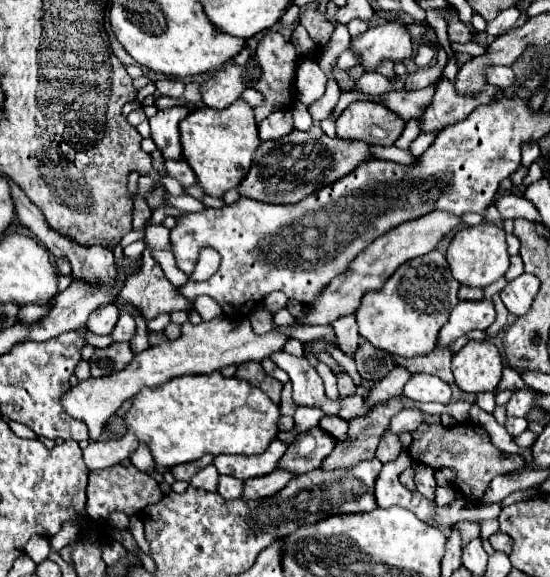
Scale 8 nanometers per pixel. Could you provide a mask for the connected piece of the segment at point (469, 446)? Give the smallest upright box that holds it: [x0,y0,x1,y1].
[408,422,524,502]

